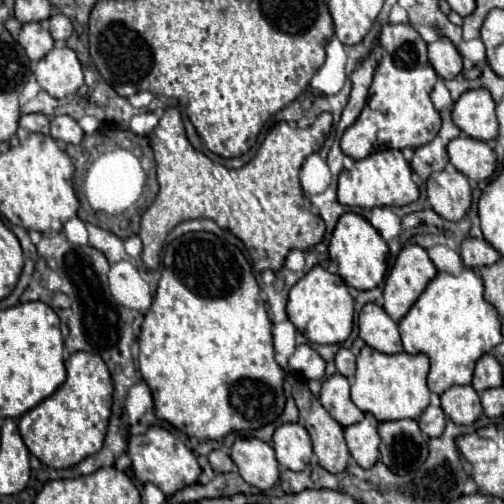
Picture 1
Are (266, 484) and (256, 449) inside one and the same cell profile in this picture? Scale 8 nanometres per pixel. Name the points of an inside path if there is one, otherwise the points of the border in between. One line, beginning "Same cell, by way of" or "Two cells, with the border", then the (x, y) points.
Same cell, by way of (264, 466)

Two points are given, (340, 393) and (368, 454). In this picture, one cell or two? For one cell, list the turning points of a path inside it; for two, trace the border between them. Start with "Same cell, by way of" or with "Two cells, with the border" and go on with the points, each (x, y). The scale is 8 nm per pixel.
Two cells, with the border (343, 427), (351, 426), (352, 424), (357, 424), (358, 422), (361, 422), (364, 419), (365, 413)

